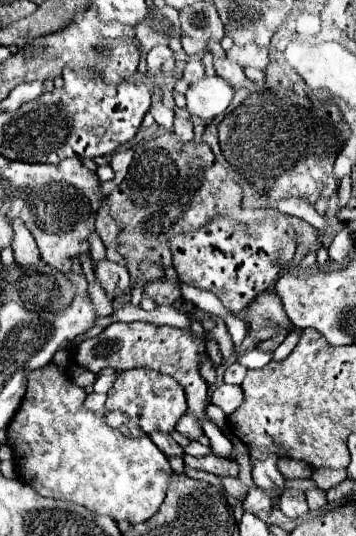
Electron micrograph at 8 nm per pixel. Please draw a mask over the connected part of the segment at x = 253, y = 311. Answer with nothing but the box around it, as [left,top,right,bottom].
[244,292,294,344]

